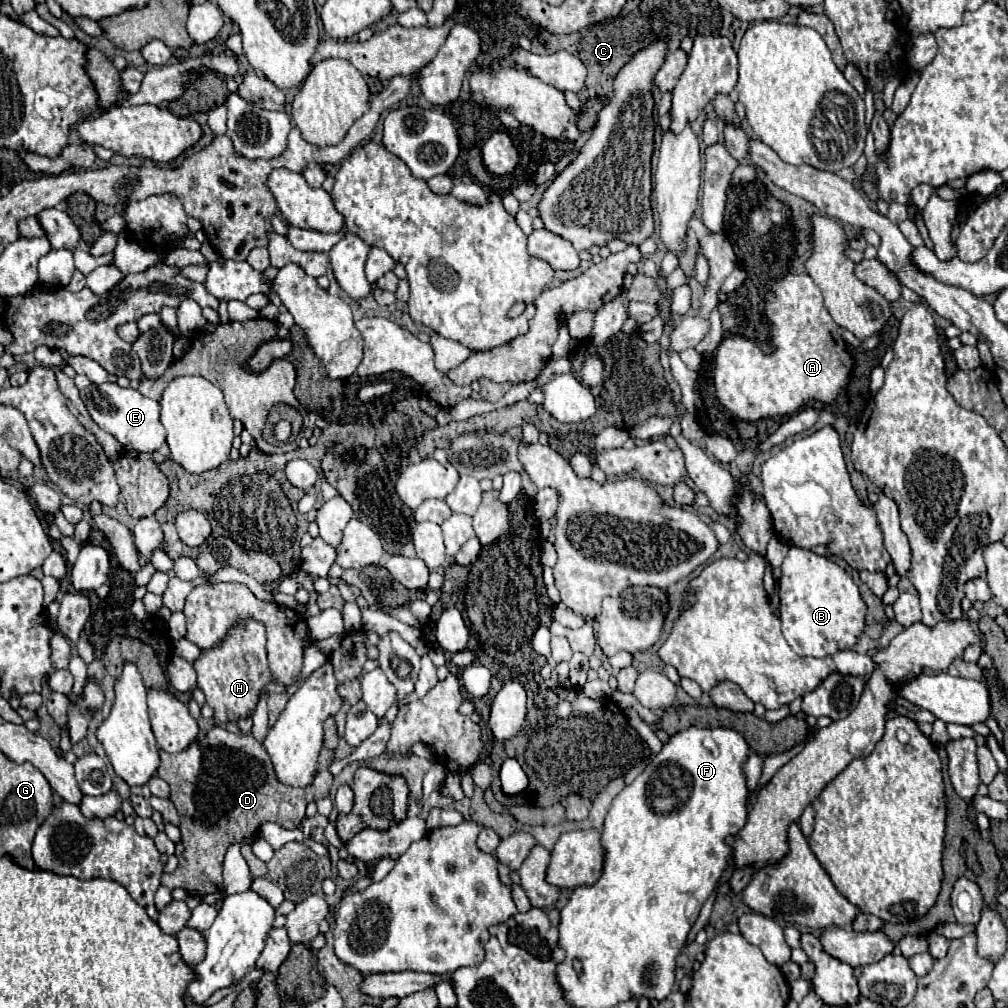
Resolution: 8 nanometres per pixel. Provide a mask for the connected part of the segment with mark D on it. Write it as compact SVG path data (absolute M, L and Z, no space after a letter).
M354 678L352 682L338 680L338 692L342 696L342 708L336 716L331 716L324 722L324 747L318 758L318 774L308 788L282 786L276 780L270 758L258 740L254 740L252 736L230 734L228 730L218 726L214 726L204 738L200 738L180 754L160 752L162 764L158 768L158 776L170 784L170 800L180 814L180 832L184 844L184 852L178 856L176 872L164 876L166 888L182 888L190 894L222 892L222 862L226 850L232 844L252 838L264 822L274 822L288 830L298 828L306 818L306 804L329 796L333 776L328 768L334 761L335 754L331 749L337 748L338 736L342 736L344 732L344 716L348 708L362 698L360 678Z

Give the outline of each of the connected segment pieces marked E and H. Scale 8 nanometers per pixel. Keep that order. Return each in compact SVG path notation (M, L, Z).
M112 382L90 384L88 388L80 390L80 396L82 396L82 400L84 400L84 404L86 404L86 408L88 408L92 420L94 420L104 432L112 434L122 446L132 446L132 448L138 450L138 452L156 452L156 450L164 444L164 440L166 440L166 430L164 430L162 422L158 420L158 416L160 416L160 404L158 404L156 400L142 396L142 394L140 394L138 390L134 390L134 388L120 388L118 384L112 384Z
M242 618L232 624L224 640L220 640L212 648L200 650L200 656L198 660L194 660L192 666L198 674L198 688L204 692L206 704L214 710L214 720L220 724L252 716L260 700L262 688L274 682L268 668L266 628L264 624L260 624L260 620L252 618Z

